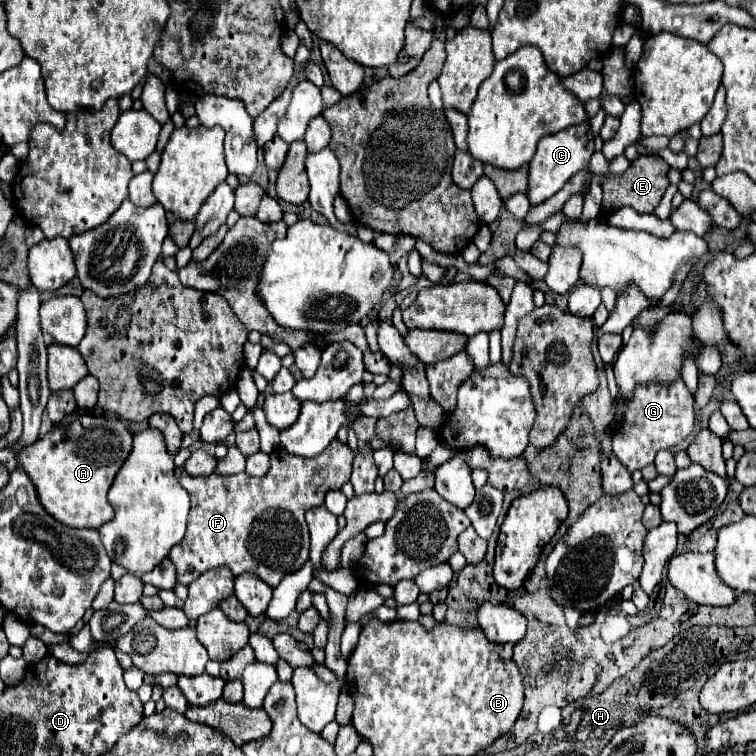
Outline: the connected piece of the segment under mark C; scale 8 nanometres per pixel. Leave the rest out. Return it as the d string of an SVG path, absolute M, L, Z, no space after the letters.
M583 122L579 126L571 126L565 128L563 132L555 132L551 136L543 136L543 140L539 140L537 152L529 162L529 202L531 206L541 204L543 200L551 198L555 192L559 192L563 188L563 184L575 176L575 172L581 172L583 168L587 168L589 158L593 154L593 134L589 130L589 124Z

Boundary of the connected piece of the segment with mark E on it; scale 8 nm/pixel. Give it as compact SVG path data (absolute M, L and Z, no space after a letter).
M637 156L633 164L623 172L623 176L611 176L611 180L603 180L603 208L601 218L607 218L609 212L619 210L621 206L631 206L639 214L653 214L655 206L661 202L667 186L669 186L669 164L657 156Z

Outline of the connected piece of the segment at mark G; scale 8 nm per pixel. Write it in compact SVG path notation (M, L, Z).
M683 378L675 384L651 382L635 388L635 396L627 400L627 410L623 414L621 430L612 438L612 451L631 472L641 470L653 462L655 454L663 448L673 448L681 444L693 430L695 410L693 394L685 386Z

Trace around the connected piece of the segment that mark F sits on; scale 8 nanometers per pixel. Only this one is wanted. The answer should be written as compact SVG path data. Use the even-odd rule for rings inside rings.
M333 440L313 458L275 450L271 454L271 468L261 480L247 476L247 472L231 476L217 472L191 476L185 468L175 468L177 480L191 496L187 534L169 552L169 560L177 570L177 580L181 584L191 584L205 570L225 566L235 576L251 572L275 588L285 574L299 570L309 558L305 512L323 504L329 490L339 490L349 482L353 456L351 448L339 440Z

